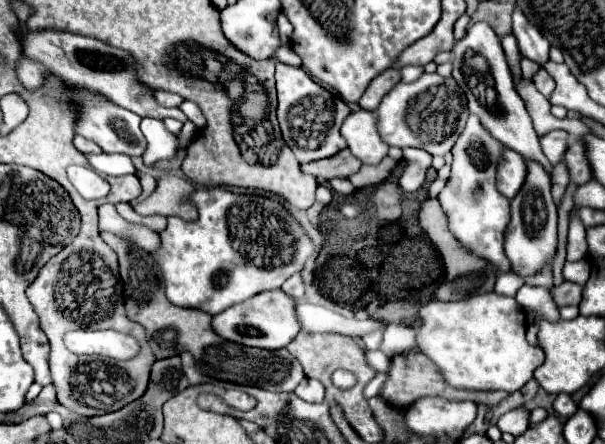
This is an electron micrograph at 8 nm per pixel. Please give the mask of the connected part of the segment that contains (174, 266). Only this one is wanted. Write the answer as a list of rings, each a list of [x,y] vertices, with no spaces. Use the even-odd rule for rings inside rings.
[[[198,187],[196,191],[192,191],[188,195],[188,201],[198,209],[198,221],[184,221],[182,217],[170,215],[168,217],[168,227],[160,233],[162,247],[158,251],[154,251],[154,261],[162,267],[162,277],[164,277],[164,283],[166,283],[166,297],[174,305],[190,307],[190,309],[200,309],[200,311],[212,311],[212,315],[222,313],[224,309],[228,309],[228,307],[232,307],[236,303],[242,303],[244,299],[248,299],[252,295],[258,295],[258,293],[270,291],[270,289],[278,289],[288,277],[292,277],[294,273],[302,271],[306,259],[314,253],[312,239],[306,235],[306,231],[302,229],[302,225],[290,215],[288,207],[276,195],[270,197],[270,195],[264,195],[264,193],[238,193],[238,191],[232,191],[228,187]]]

